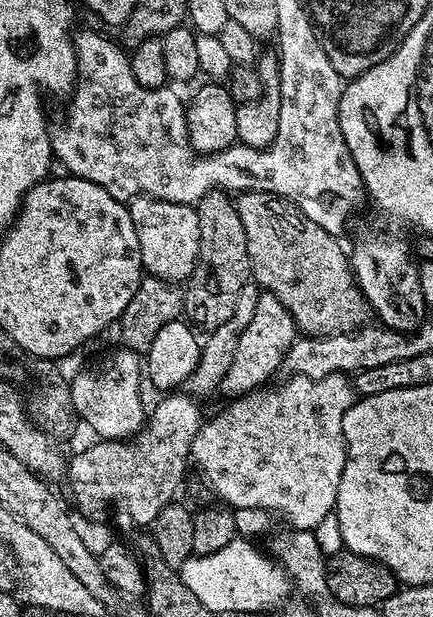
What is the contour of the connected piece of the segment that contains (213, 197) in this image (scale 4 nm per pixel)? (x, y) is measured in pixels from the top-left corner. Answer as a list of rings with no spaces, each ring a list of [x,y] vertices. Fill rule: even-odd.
[[[225,189],[210,190],[197,204],[199,212],[199,255],[193,272],[182,287],[183,314],[192,327],[203,332],[215,330],[233,313],[241,288],[251,278],[245,224],[237,214],[235,198]]]

